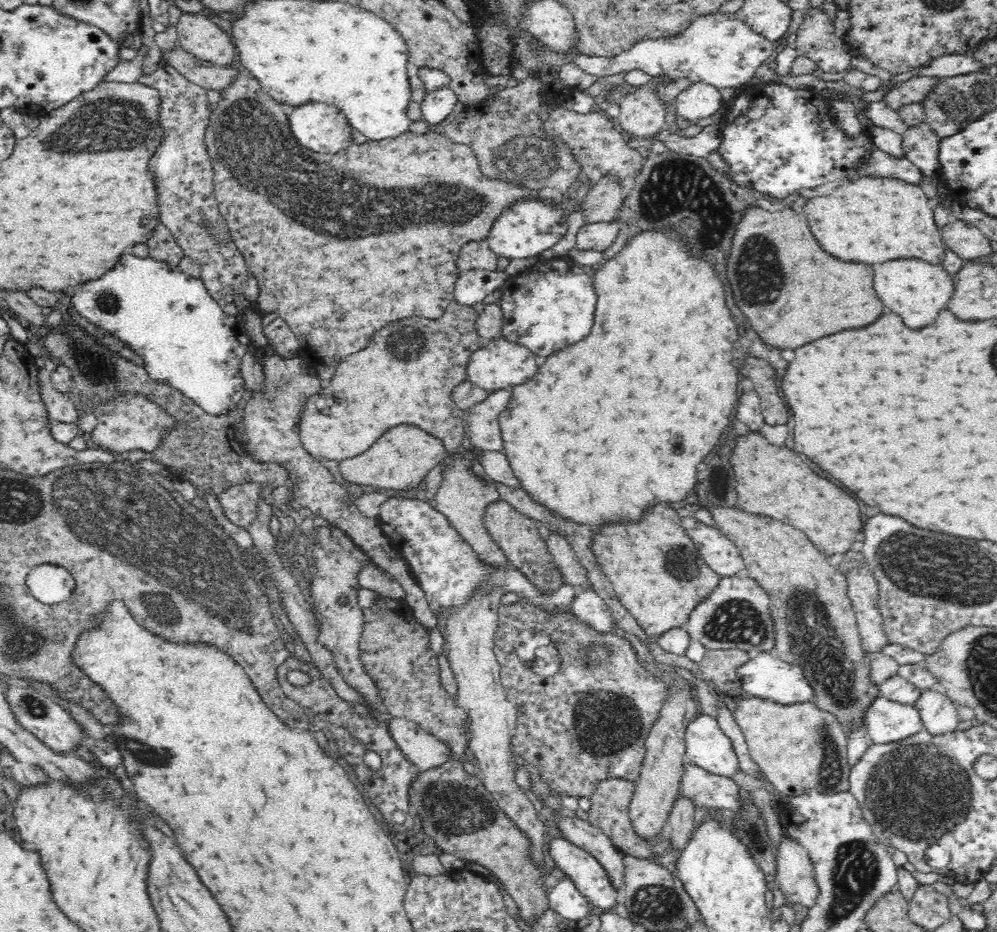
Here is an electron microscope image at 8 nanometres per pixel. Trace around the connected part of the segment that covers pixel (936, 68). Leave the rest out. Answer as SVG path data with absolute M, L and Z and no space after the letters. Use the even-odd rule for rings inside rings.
M946 55L936 58L927 64L913 71L920 76L938 76L940 78L955 77L980 72L980 65L974 61L972 56Z

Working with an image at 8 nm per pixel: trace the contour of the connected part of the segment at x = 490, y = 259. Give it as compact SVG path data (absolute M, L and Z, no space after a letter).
M487 239L470 241L461 248L457 259L459 271L472 269L484 269L496 271L499 257L489 247Z

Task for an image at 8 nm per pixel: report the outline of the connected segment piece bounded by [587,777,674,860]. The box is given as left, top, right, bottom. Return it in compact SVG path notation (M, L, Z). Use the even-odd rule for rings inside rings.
M625 777L601 780L588 797L591 802L590 810L587 812L588 821L593 825L599 826L604 831L604 834L609 836L610 840L624 854L653 860L653 858L658 858L658 856L664 856L670 848L674 847L673 836L671 836L670 829L666 824L654 836L642 836L640 832L636 831L629 815L630 803L636 787L636 780L626 779Z

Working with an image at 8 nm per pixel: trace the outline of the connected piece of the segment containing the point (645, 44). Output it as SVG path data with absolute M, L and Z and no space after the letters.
M728 12L704 13L695 17L688 28L678 34L658 39L640 39L629 50L610 58L590 58L576 60L576 64L586 72L596 76L612 76L639 68L650 76L668 76L672 80L688 78L693 83L711 84L717 89L740 86L748 82L761 63L774 55L771 39L756 32L745 20Z

